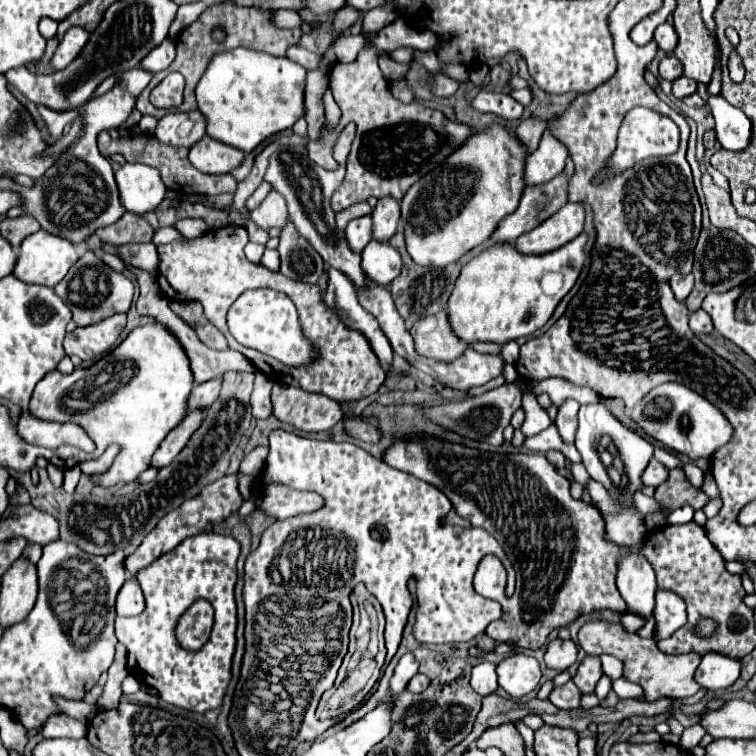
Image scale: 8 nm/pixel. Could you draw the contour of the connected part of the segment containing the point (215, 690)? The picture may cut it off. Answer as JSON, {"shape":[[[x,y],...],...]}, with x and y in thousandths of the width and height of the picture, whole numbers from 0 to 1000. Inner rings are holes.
{"shape":[[[261,706],[255,712],[245,712],[234,725],[216,733],[205,743],[200,743],[194,751],[189,751],[181,762],[181,770],[192,786],[192,807],[184,815],[176,817],[155,817],[152,820],[152,841],[157,849],[163,849],[171,860],[168,865],[168,881],[171,892],[184,897],[189,905],[205,910],[213,921],[213,926],[245,937],[253,942],[274,942],[282,937],[292,937],[295,921],[300,915],[300,907],[306,902],[306,873],[311,865],[311,833],[313,833],[313,802],[308,778],[313,770],[313,735],[316,735],[316,717],[306,709],[292,706]],[[258,794],[274,794],[284,804],[284,828],[279,836],[279,847],[263,860],[263,862],[239,862],[239,854],[234,844],[229,841],[229,831],[234,828],[237,817],[245,812],[245,807]]]}

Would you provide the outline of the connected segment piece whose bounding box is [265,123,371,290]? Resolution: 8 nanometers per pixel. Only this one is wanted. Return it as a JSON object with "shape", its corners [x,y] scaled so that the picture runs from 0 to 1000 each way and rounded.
{"shape":[[[460,164],[448,179],[448,183],[442,193],[442,209],[448,216],[443,228],[427,225],[425,220],[419,220],[417,214],[411,214],[406,209],[406,198],[403,193],[372,193],[366,201],[358,204],[358,214],[351,230],[351,238],[361,246],[361,251],[366,251],[377,267],[380,267],[380,278],[382,278],[382,288],[385,294],[393,299],[396,310],[403,312],[411,325],[425,336],[425,341],[451,357],[454,362],[459,362],[470,378],[470,384],[480,381],[480,378],[491,378],[491,373],[485,373],[480,354],[478,354],[478,339],[464,333],[464,328],[459,325],[459,315],[456,315],[456,304],[448,304],[443,296],[443,280],[435,272],[438,257],[448,249],[451,238],[458,229],[458,214],[464,190],[471,177],[471,165]]]}

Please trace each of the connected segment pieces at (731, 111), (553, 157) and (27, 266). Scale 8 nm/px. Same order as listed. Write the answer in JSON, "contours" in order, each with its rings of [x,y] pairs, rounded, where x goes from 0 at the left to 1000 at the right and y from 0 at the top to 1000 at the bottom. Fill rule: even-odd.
{"contours":[[[[925,111],[922,122],[940,140],[946,156],[946,180],[951,190],[967,201],[980,201],[983,196],[988,196],[993,183],[991,156],[978,143],[959,135],[956,127],[938,127],[933,111]]],[[[729,172],[718,175],[718,183],[713,188],[713,196],[697,206],[694,214],[694,241],[697,246],[721,243],[737,230],[745,228],[747,212],[750,212],[750,196],[745,196],[745,188],[739,188]]],[[[52,304],[30,317],[17,362],[36,376],[57,376],[70,381],[86,368],[102,344],[104,331],[97,320]]]]}

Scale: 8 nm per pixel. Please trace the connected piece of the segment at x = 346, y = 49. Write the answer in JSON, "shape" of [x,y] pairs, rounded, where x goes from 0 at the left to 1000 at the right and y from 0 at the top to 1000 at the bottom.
{"shape":[[[451,45],[440,57],[440,66],[448,82],[464,82],[478,63],[485,61],[485,50],[479,46]]]}

